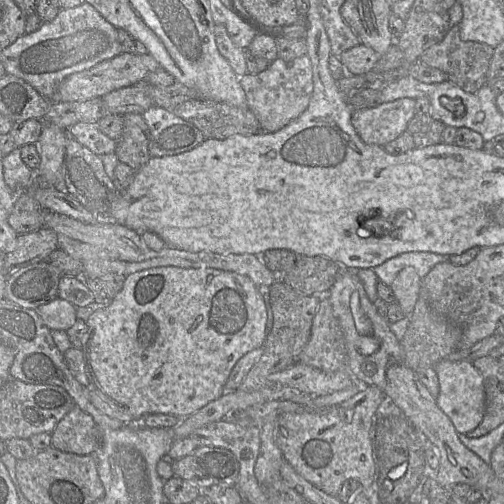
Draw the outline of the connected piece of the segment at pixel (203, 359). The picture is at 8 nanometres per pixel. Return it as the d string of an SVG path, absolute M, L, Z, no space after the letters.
M171 266L132 273L125 278L122 289L111 302L97 308L85 322L87 332L81 351L89 380L89 386L86 388L89 391L95 391L102 400L115 409L115 416L108 417L122 421L125 425L142 425L143 419L156 414L186 418L208 403L220 398L227 391L226 382L237 361L248 352L263 346L267 336L266 321L267 312L260 291L246 276L213 268L193 269Z

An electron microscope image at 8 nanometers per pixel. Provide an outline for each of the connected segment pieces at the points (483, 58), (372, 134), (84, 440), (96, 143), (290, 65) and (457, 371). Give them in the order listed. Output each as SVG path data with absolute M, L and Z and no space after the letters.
M459 25L451 26L445 37L437 44L429 47L419 57L424 65L444 72L447 79L465 92L475 93L487 83L487 72L495 48L480 42L463 41L460 37Z
M401 98L354 111L351 124L361 140L383 147L401 136L415 115L415 99Z
M74 406L52 431L51 447L77 455L95 455L100 446L100 430L93 418Z
M79 122L71 126L67 132L79 144L98 156L115 152L117 141L102 133L97 123Z
M305 54L290 61L279 57L258 74L246 73L239 77L248 108L259 121L261 131L276 132L298 118L308 107L313 90L313 72L309 57Z
M443 358L433 368L439 382L439 393L435 398L439 408L449 417L457 432L466 434L476 428L485 413L485 389L483 377L472 360Z

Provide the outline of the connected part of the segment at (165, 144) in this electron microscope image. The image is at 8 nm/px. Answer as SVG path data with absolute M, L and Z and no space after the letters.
M152 106L142 117L149 128L151 158L184 153L205 140L194 125L176 116L171 110Z

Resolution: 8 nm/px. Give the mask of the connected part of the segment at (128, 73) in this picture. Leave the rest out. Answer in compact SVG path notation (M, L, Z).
M122 52L111 59L98 63L92 68L66 77L57 87L54 102L86 101L102 97L109 92L145 81L149 73L159 68L159 63L149 53Z

